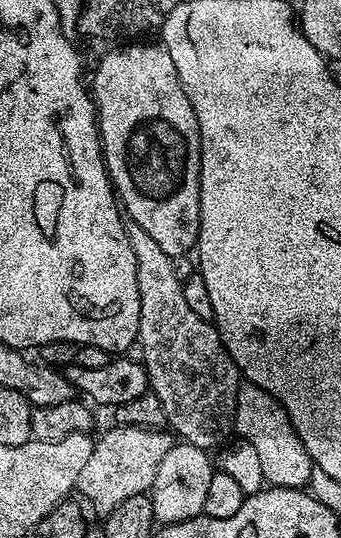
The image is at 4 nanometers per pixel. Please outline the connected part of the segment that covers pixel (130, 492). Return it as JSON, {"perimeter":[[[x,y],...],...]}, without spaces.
{"perimeter":[[[112,425],[112,428],[101,439],[97,438],[93,442],[90,457],[87,459],[82,473],[78,473],[76,491],[79,494],[84,494],[85,500],[83,499],[83,502],[85,504],[88,502],[97,511],[97,516],[106,516],[115,507],[122,505],[122,501],[126,501],[126,497],[134,497],[135,495],[151,492],[154,485],[154,477],[158,477],[158,465],[162,465],[162,457],[166,457],[166,453],[170,453],[173,445],[173,436],[164,429]]]}

